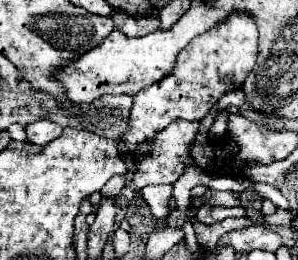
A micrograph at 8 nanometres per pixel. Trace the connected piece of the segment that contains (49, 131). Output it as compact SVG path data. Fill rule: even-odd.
M37 120L31 126L25 128L27 136L31 136L33 144L47 144L55 138L59 138L59 134L63 132L63 128L51 120Z

